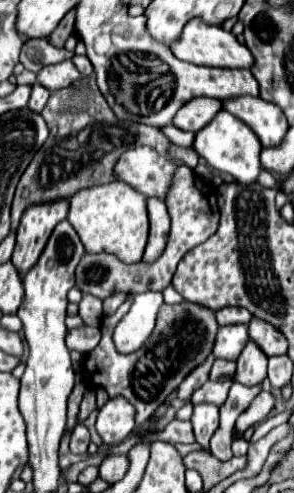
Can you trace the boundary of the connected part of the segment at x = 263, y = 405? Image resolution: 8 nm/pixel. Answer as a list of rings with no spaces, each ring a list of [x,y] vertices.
[[[259,392],[255,396],[255,400],[251,402],[251,406],[237,418],[237,424],[235,424],[237,436],[235,438],[241,438],[249,426],[255,426],[261,420],[267,420],[271,410],[273,410],[273,400],[275,398],[271,392]]]

